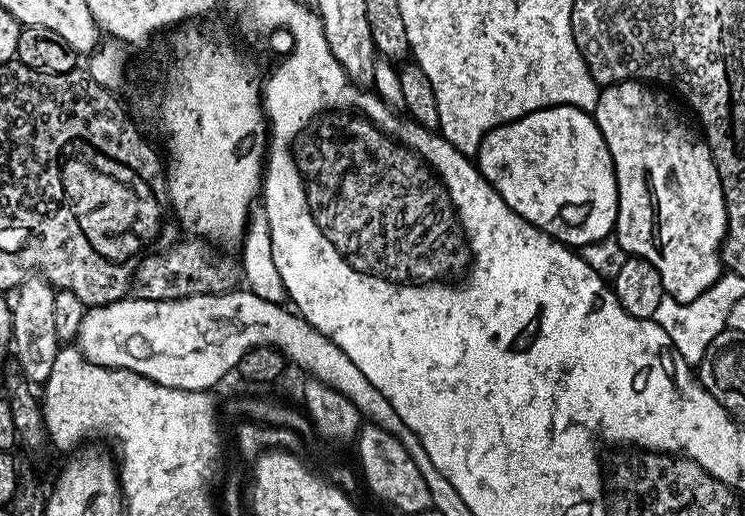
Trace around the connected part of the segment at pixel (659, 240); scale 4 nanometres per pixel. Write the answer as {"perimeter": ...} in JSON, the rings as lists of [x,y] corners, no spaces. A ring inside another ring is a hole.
{"perimeter":[[[617,80],[601,87],[596,103],[596,125],[602,130],[602,138],[606,138],[616,171],[618,212],[614,239],[629,256],[642,258],[658,270],[667,295],[690,302],[722,274],[719,251],[728,233],[726,202],[708,141],[676,113],[675,106],[662,93],[652,88],[655,87],[639,80]]]}

